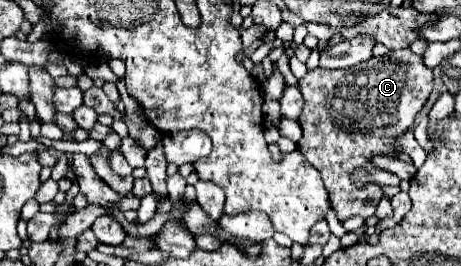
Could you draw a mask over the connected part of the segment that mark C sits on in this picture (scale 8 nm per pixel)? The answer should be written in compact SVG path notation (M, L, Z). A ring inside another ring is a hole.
M409 49L393 51L387 59L371 57L369 61L351 69L321 69L319 87L299 87L305 97L305 109L301 111L299 125L303 137L299 151L321 173L325 189L329 193L331 207L337 211L339 221L361 215L371 217L383 197L381 187L369 185L357 189L351 185L351 173L355 167L373 169L369 157L375 153L393 155L395 135L407 131L413 125L415 115L425 105L433 89L433 73L425 67L423 57Z

